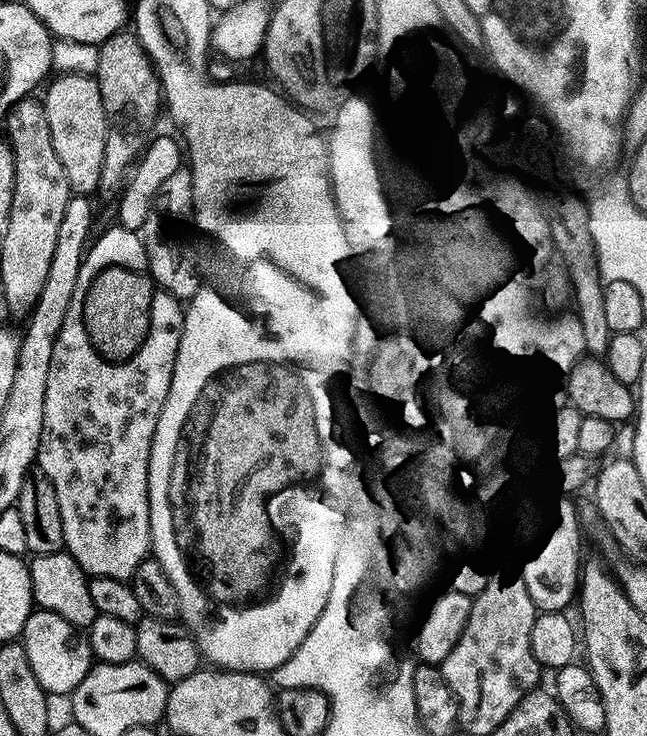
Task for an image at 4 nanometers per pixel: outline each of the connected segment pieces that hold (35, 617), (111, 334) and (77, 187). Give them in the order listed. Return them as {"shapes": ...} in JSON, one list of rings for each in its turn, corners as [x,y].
{"shapes":[[[[33,610],[26,618],[22,643],[26,658],[30,658],[30,670],[34,670],[34,678],[38,678],[38,686],[42,686],[42,690],[53,697],[67,697],[94,667],[94,657],[87,635],[70,622],[66,622],[66,618],[59,614]]],[[[107,261],[88,279],[79,303],[82,330],[94,337],[92,345],[105,363],[122,366],[140,356],[142,342],[150,334],[150,310],[154,281],[147,264]]],[[[80,72],[55,76],[47,81],[42,95],[46,126],[50,126],[50,142],[54,142],[54,154],[58,154],[58,162],[62,162],[69,189],[76,194],[90,194],[99,187],[106,138],[98,82],[95,75],[83,76]]]]}

